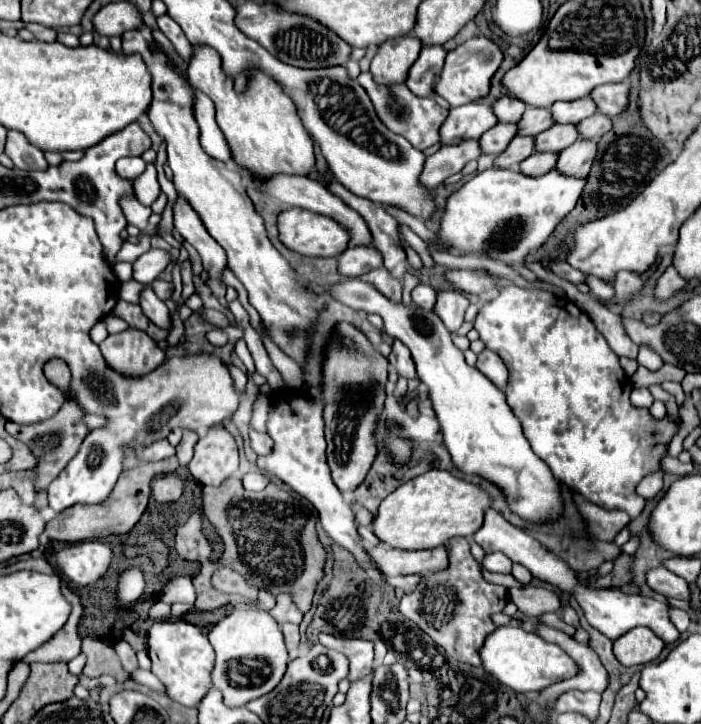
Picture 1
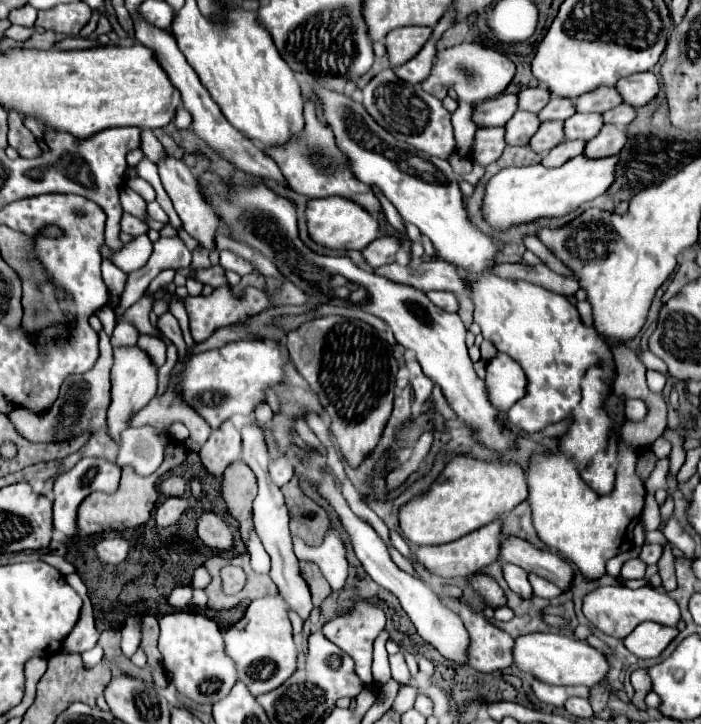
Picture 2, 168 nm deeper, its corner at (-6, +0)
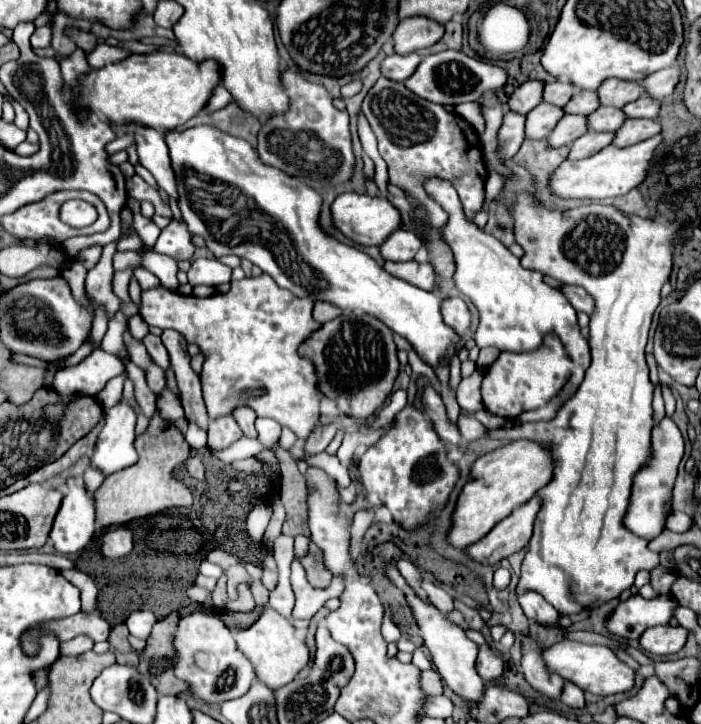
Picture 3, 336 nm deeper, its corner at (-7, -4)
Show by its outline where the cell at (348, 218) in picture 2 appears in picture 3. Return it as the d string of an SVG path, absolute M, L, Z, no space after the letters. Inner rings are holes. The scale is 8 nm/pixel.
M347 192L333 202L333 224L361 246L379 246L401 226L401 214L387 198Z

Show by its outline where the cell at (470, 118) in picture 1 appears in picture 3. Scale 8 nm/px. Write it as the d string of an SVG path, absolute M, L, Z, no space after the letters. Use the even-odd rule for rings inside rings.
M527 80L523 82L509 98L509 108L519 110L521 114L531 112L537 104L543 102L543 86L545 82L541 80Z

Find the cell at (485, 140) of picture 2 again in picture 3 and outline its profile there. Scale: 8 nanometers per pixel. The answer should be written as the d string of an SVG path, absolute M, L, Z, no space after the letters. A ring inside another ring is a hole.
M509 110L503 120L503 130L499 130L499 152L503 154L503 160L513 158L523 140L525 140L525 114Z

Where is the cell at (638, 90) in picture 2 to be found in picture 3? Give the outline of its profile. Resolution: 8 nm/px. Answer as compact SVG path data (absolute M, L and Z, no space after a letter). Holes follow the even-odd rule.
M669 66L669 68L657 70L655 74L647 76L643 80L643 86L647 86L649 96L663 100L665 96L669 96L675 90L675 86L679 84L679 76L681 76L679 66Z

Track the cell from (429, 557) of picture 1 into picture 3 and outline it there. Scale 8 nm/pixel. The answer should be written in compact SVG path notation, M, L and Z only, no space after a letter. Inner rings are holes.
M533 496L529 502L519 506L509 518L501 520L485 538L469 546L467 552L471 558L483 564L495 564L529 544L533 534L533 522L539 512L539 496Z

